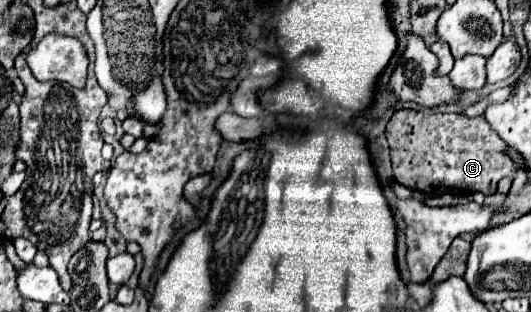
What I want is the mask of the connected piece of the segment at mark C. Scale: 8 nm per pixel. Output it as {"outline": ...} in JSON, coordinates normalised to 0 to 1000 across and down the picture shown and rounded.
{"outline":[[[751,349],[729,394],[729,452],[736,478],[740,554],[744,574],[774,606],[804,612],[804,625],[834,625],[834,619],[932,619],[940,574],[966,567],[970,529],[947,497],[947,452],[925,413],[910,375],[876,375],[872,362],[797,362],[782,349]]]}

